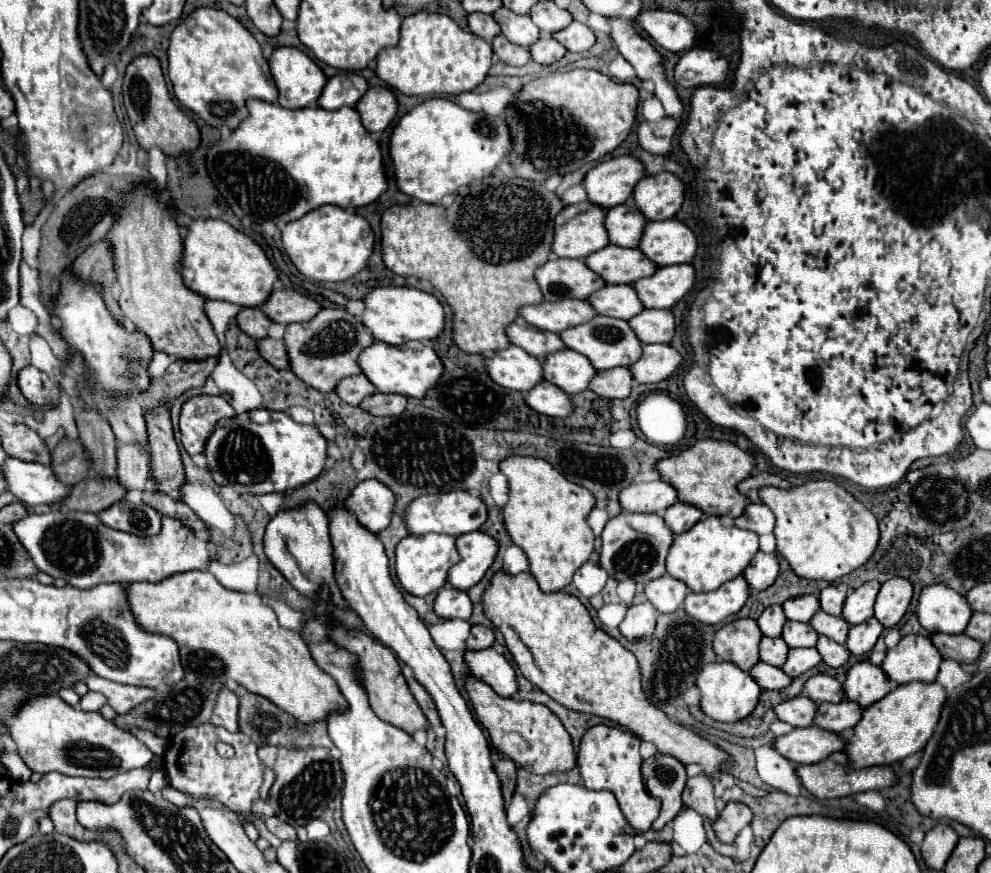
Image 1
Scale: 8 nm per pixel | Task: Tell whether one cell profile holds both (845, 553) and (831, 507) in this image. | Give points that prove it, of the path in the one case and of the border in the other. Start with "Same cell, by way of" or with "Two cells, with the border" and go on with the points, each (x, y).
Same cell, by way of (821, 531), (832, 522)

